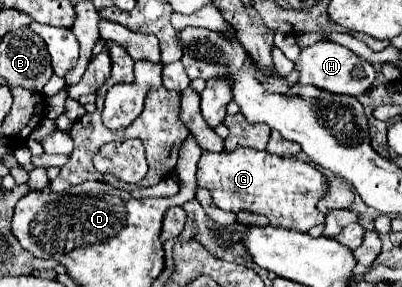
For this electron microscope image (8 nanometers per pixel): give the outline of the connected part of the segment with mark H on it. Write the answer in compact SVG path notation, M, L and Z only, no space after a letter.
M317 42L313 46L301 48L297 66L299 66L301 84L313 84L317 88L323 88L323 90L329 90L335 94L361 96L367 90L371 90L371 86L375 86L375 80L379 78L379 72L375 70L375 66L371 62L363 60L349 48L335 44L335 42Z

